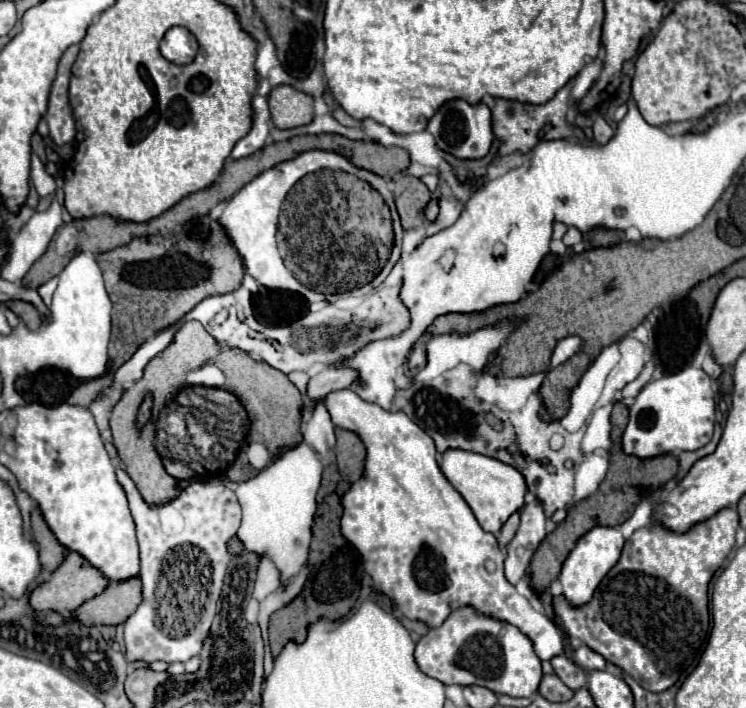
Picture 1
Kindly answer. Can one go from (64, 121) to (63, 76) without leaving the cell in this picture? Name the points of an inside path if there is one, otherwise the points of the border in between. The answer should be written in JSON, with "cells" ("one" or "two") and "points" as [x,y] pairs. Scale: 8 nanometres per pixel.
{"cells":"one","points":[[56,101]]}

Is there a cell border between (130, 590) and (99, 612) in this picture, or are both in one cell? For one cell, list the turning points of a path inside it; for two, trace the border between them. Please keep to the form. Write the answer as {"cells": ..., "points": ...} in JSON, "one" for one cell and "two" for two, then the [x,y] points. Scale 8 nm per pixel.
{"cells":"one","points":[[115,603]]}

